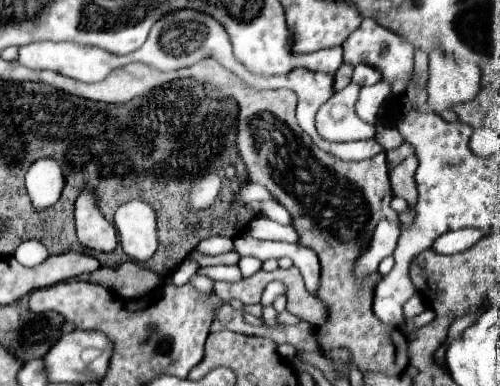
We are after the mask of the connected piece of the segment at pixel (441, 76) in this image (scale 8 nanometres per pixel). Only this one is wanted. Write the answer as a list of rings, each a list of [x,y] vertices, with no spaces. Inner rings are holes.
[[[431,52],[429,54],[427,110],[431,110],[433,114],[441,114],[443,110],[453,110],[457,104],[471,102],[479,94],[479,90],[481,90],[479,78],[481,78],[481,72],[479,72],[479,68],[475,64],[463,62],[463,66],[461,66],[453,58],[445,56],[443,52]]]

